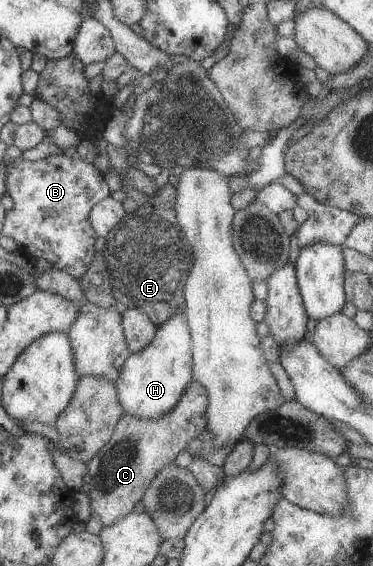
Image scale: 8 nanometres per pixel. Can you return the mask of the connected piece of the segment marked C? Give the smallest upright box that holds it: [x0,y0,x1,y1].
[86,380,206,526]

